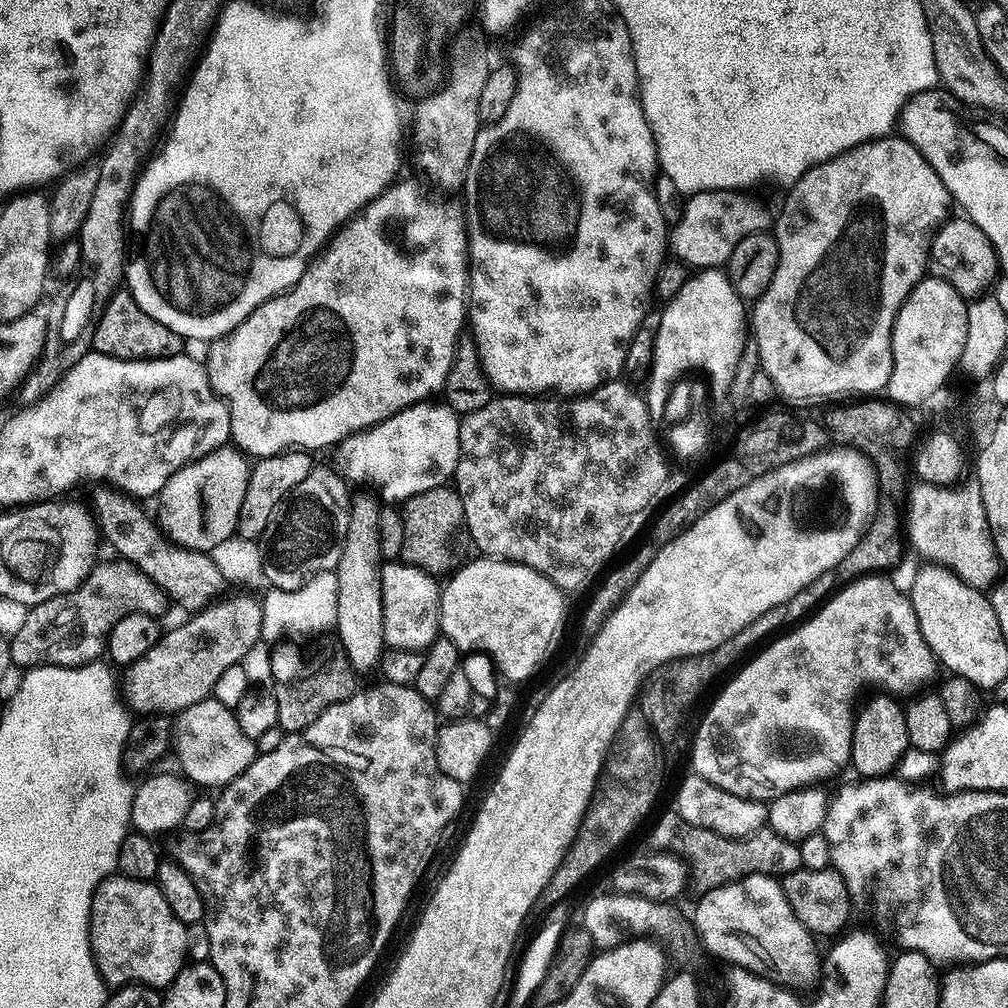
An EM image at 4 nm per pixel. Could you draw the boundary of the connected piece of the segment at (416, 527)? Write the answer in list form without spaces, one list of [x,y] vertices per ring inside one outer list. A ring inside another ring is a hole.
[[[455,487],[435,488],[417,496],[411,496],[403,501],[402,515],[405,533],[402,537],[400,556],[403,563],[423,572],[429,572],[437,578],[447,577],[465,563],[466,525],[462,498],[456,493]]]

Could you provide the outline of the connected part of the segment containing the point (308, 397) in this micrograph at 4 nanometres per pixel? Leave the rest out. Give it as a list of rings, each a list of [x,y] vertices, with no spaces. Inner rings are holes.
[[[397,179],[391,188],[387,188],[361,212],[356,213],[328,242],[324,252],[308,265],[308,269],[293,288],[255,308],[233,332],[227,332],[219,340],[211,341],[209,348],[212,349],[208,352],[208,360],[206,359],[208,380],[212,383],[213,390],[228,405],[231,443],[249,457],[277,456],[280,452],[289,450],[331,449],[347,436],[362,432],[365,428],[373,428],[412,404],[431,401],[435,392],[443,393],[444,384],[448,381],[456,358],[456,345],[465,331],[466,317],[470,312],[466,208],[459,199],[443,200],[428,192],[420,193],[420,188],[414,181],[404,179]]]

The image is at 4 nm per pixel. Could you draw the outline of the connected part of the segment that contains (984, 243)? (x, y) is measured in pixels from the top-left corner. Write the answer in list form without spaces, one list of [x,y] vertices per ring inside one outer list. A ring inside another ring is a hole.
[[[949,218],[936,229],[932,248],[928,251],[928,272],[939,280],[950,282],[958,294],[965,298],[979,297],[983,288],[991,289],[998,276],[996,247],[978,230],[978,226],[967,218]]]

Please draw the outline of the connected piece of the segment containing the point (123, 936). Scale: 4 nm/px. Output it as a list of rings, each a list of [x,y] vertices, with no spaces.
[[[113,874],[96,888],[88,933],[92,957],[109,986],[133,983],[167,989],[189,959],[188,932],[186,925],[174,918],[174,910],[153,881]]]

